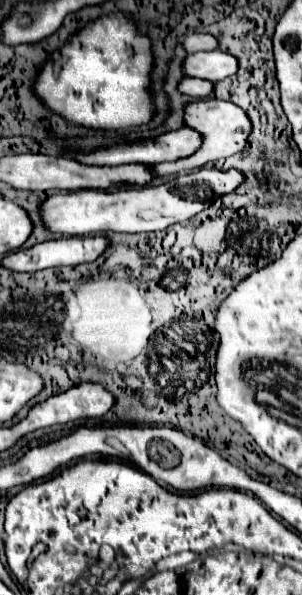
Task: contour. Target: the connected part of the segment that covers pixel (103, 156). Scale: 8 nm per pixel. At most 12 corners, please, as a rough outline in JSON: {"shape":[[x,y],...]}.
{"shape":[[189,126],[155,140],[71,154],[95,166],[159,164],[191,156],[203,140]]}

